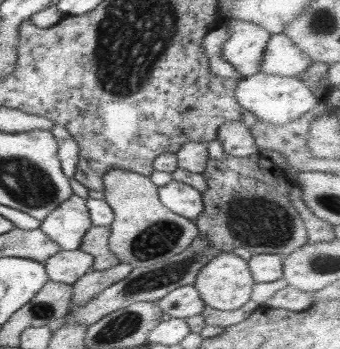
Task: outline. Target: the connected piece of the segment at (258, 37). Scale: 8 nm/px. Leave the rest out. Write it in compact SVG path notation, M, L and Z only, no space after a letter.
M227 19L226 24L232 34L225 42L221 55L241 73L241 78L260 73L263 52L271 35L247 21Z

